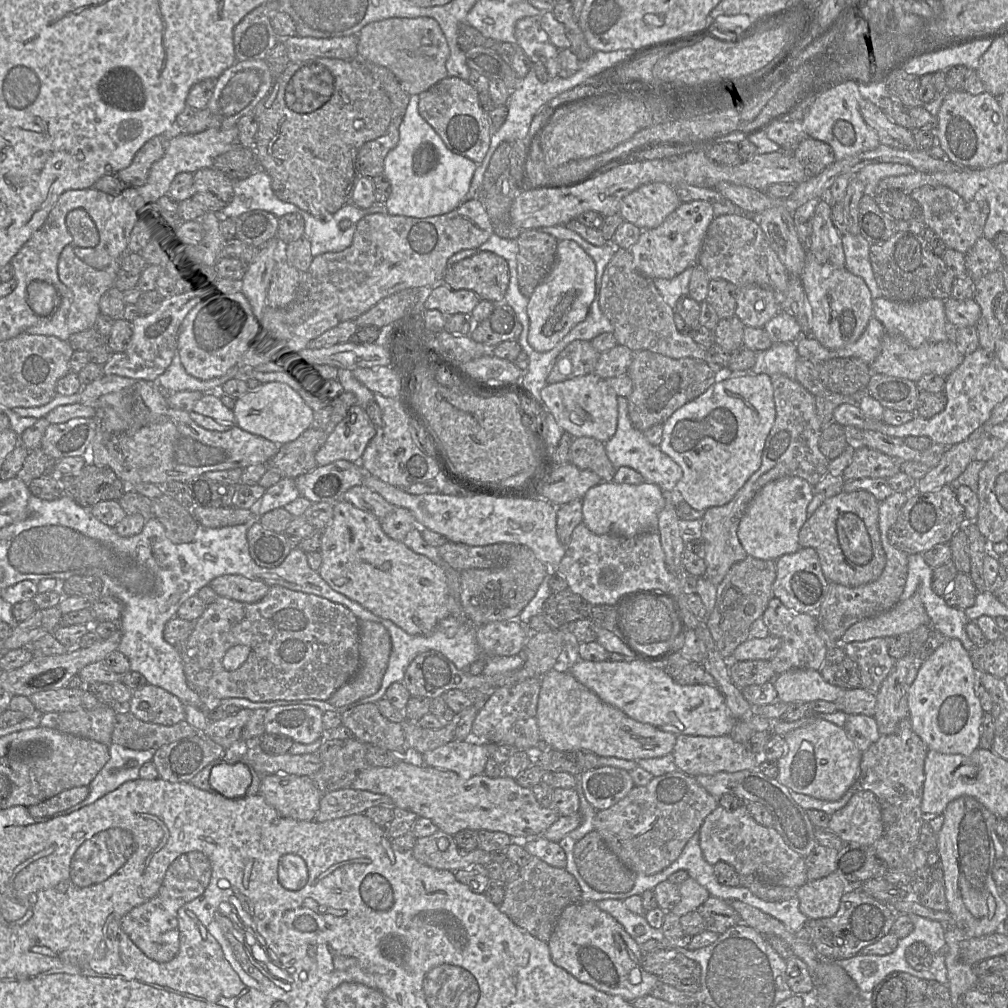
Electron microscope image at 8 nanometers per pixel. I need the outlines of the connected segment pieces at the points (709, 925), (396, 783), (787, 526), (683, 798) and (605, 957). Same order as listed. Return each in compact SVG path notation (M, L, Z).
M711 895L697 911L704 919L706 930L719 935L742 922L740 915L728 901Z
M413 757L401 760L393 766L369 766L357 775L351 788L386 795L393 800L395 807L414 812L418 817L430 819L440 831L452 836L461 830L470 829L476 832L478 830L504 832L511 837L512 842L530 840L542 837L544 831L560 816L555 809L541 806L532 789L521 787L513 778L505 775L490 778L481 774L464 779L453 771L424 765L422 761L417 761Z
M786 476L769 482L749 503L737 529L738 539L747 555L774 560L798 551L799 531L808 518L807 507L813 498L813 487L804 479Z
M676 770L653 777L645 786L634 786L616 804L597 811L594 830L632 872L653 875L680 856L688 840L718 805L718 799L700 786L695 777Z
M582 900L568 905L555 925L548 946L555 965L565 969L580 982L630 1002L651 994L660 982L656 975L643 968L640 945L613 916L601 910L594 901Z

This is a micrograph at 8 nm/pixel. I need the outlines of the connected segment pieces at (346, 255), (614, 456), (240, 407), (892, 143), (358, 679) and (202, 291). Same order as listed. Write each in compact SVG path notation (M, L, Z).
M478 199L463 202L456 209L442 215L414 218L390 214L370 214L357 224L352 244L340 252L327 252L315 256L301 279L294 299L285 307L266 307L255 321L252 343L242 359L235 365L254 368L266 364L300 347L335 327L340 322L354 320L368 311L381 299L409 288L431 288L440 282L447 268L448 259L455 253L478 248L493 234L489 217Z
M618 396L618 423L612 438L605 442L605 451L615 469L622 466L630 467L639 472L645 481L658 485L662 492L674 493L677 482L683 472L681 467L668 455L663 453L659 446L648 442L643 432L635 429L628 416L628 401L626 397Z
M282 382L262 383L237 398L233 409L236 426L280 445L297 439L311 427L313 412L301 396L288 384Z
M863 98L859 111L865 123L876 132L880 144L899 150L917 150L911 130L894 123L870 100Z
M359 621L360 668L350 681L335 691L326 701L333 706L341 707L376 693L381 686L383 676L387 669L390 653L391 638L385 627L380 623L372 621Z
M196 286L187 293L164 299L155 312L136 318L131 322L133 333L129 346L123 352L110 355L107 362L102 366L103 374L153 382L165 372L177 352L178 330L184 318L190 310L209 297L206 287Z

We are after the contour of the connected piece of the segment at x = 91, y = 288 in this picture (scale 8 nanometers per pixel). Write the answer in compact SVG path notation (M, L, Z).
M66 246L58 259L58 276L67 287L58 308L49 316L40 317L38 323L29 327L25 333L45 336L55 336L67 341L71 335L93 328L100 314L99 302L102 295L114 287L114 282L120 268L120 261L114 261L104 269L95 269L75 255L72 246Z

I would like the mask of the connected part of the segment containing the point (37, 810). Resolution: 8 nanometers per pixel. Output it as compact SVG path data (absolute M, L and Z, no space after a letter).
M88 786L74 787L36 805L27 807L27 809L35 819L47 819L81 803L87 798L88 794Z

